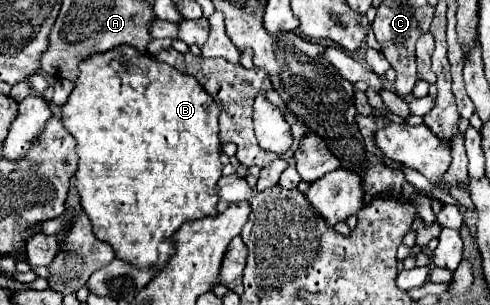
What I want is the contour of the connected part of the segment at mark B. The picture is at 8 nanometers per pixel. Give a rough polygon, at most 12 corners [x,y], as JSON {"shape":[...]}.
{"shape":[[123,44],[61,106],[115,256],[215,216],[221,108]]}

